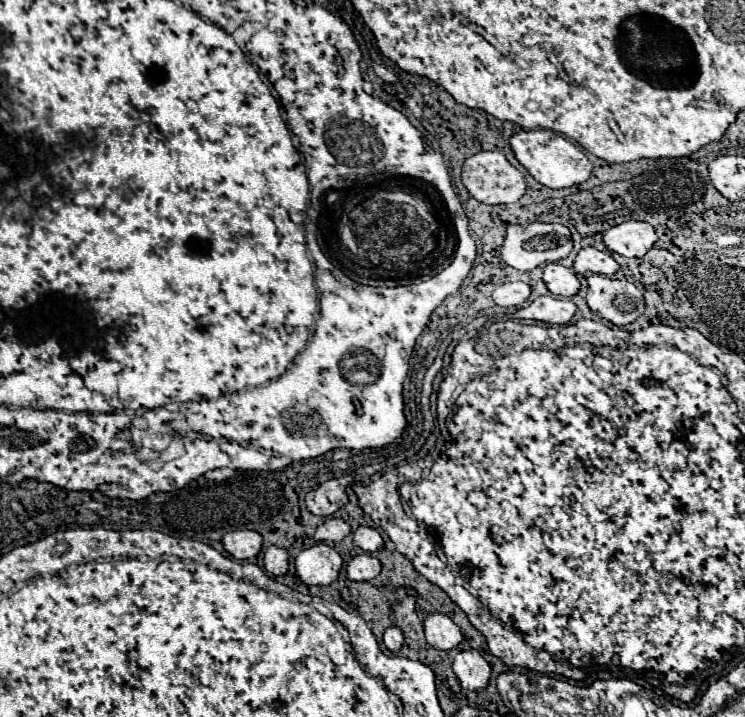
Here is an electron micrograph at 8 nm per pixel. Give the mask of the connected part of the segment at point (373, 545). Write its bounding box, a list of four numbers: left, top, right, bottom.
[354,525,384,553]

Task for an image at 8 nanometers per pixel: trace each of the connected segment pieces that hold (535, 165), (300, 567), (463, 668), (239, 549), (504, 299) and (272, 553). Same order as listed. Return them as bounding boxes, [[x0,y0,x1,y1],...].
[[508,129,592,189],[296,543,342,585],[452,649,490,691],[224,531,262,559],[492,283,530,307],[264,547,288,575]]

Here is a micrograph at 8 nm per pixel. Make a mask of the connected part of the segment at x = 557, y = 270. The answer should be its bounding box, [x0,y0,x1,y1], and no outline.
[544,263,580,297]

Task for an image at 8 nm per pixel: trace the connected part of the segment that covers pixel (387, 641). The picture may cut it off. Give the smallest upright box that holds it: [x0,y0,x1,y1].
[384,625,404,653]

